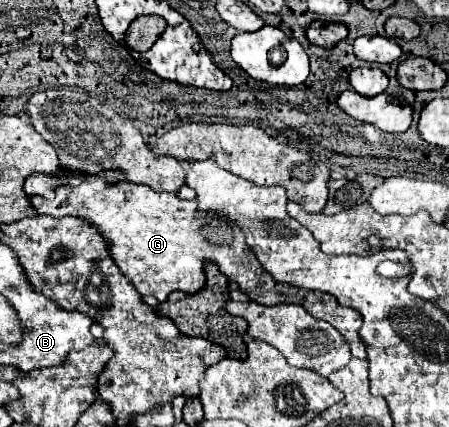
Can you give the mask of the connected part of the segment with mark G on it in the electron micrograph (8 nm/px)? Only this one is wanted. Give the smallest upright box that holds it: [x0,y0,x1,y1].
[31,176,365,356]

